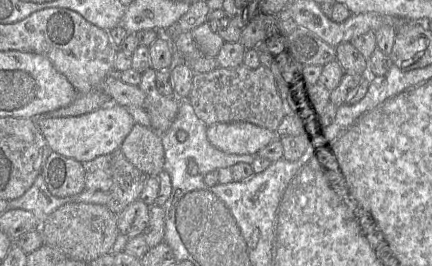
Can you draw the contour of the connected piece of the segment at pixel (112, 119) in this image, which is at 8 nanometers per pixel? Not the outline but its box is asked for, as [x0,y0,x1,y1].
[36,104,135,164]

